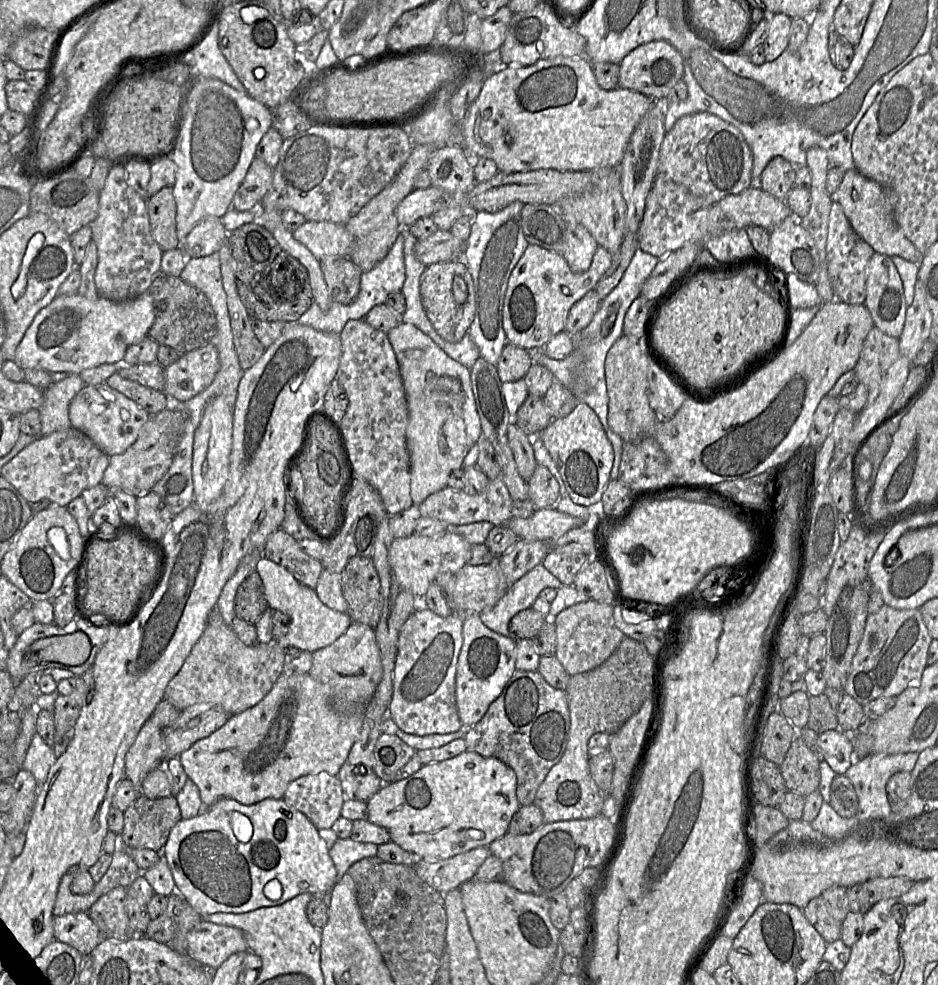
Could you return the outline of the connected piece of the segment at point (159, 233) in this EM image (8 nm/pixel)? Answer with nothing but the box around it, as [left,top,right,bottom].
[146,187,180,252]

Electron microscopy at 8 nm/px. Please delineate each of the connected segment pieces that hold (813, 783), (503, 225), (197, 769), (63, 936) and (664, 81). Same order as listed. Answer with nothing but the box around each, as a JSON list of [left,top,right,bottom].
[[779,732,820,796],[461,202,529,366],[178,671,368,806],[53,913,103,955],[618,40,683,100]]

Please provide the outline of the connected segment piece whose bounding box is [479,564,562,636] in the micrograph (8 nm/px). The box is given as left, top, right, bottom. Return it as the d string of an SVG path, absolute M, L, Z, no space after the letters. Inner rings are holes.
M538 564L509 586L494 606L479 613L480 620L492 631L509 636L508 624L516 613L531 608L544 588L558 589L561 585L542 564Z

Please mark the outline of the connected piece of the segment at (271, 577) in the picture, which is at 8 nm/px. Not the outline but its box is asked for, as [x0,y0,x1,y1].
[256,556,352,652]

